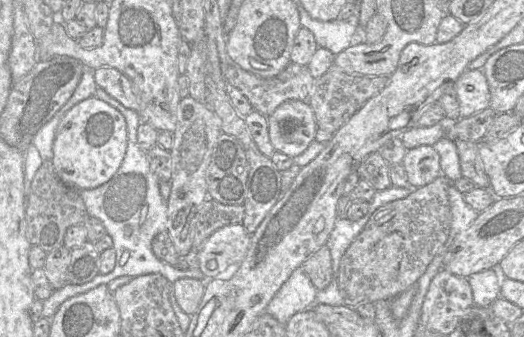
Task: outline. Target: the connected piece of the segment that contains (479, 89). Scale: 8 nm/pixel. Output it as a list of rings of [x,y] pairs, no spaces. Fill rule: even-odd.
[[[465,70],[454,82],[454,86],[459,100],[460,118],[490,107],[490,91],[483,70]]]

